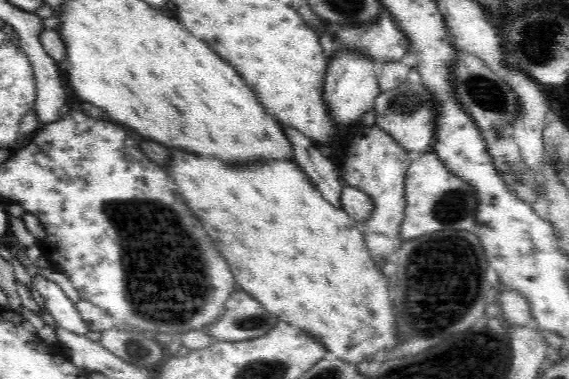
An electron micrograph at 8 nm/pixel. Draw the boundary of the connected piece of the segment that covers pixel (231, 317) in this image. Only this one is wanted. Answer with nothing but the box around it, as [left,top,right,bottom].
[206,291,279,341]

